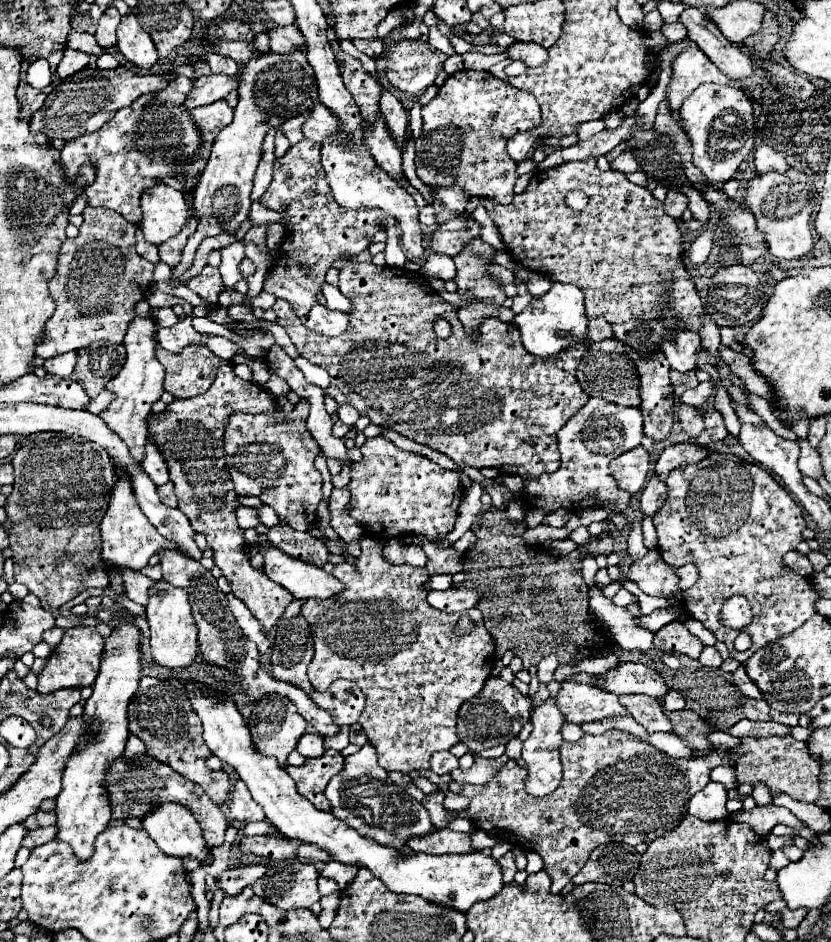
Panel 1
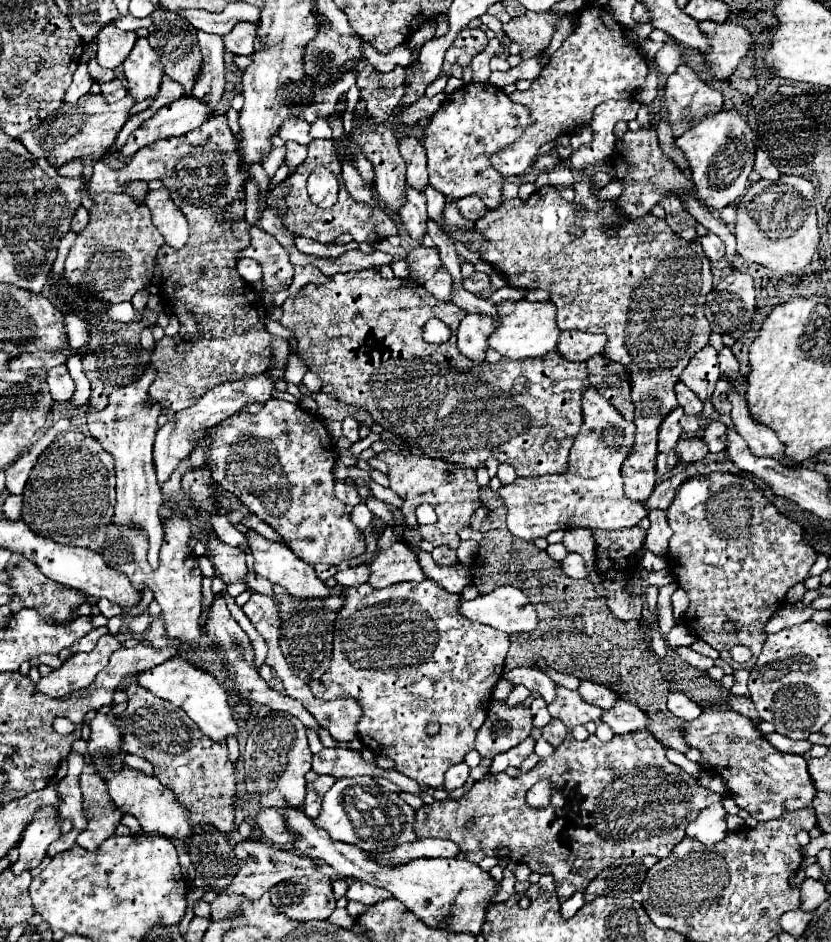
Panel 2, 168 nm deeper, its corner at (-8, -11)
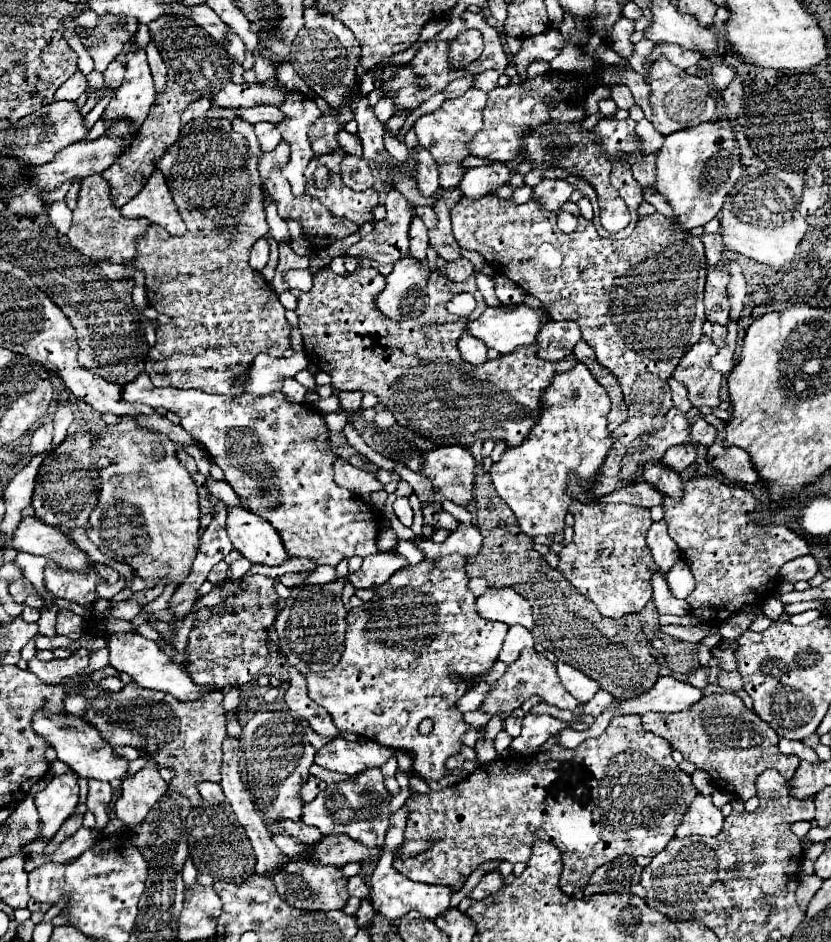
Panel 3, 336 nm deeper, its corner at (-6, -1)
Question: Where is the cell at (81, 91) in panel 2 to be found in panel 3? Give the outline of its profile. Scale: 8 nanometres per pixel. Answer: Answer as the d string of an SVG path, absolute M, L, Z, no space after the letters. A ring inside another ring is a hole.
M77 70L67 82L63 82L63 86L59 86L59 90L55 92L55 100L77 100L85 90L87 76L81 70Z

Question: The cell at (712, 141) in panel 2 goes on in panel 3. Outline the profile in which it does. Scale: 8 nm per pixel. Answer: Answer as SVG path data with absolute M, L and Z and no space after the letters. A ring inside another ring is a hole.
M729 120L703 122L695 128L665 136L657 162L657 190L675 210L675 228L691 230L715 218L725 196L741 178L741 172L741 148Z

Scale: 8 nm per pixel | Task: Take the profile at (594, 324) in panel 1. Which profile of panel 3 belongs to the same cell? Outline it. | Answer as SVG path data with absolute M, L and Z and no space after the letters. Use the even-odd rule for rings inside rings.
M549 320L537 338L539 356L543 360L563 360L573 352L579 340L581 330L575 320L563 320L563 322Z

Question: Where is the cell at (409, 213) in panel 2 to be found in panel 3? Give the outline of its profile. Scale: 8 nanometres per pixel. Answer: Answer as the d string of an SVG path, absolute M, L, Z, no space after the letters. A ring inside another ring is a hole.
M415 214L413 220L411 220L411 226L409 226L409 242L411 242L411 248L409 248L409 254L415 256L415 258L425 258L425 250L427 250L427 226L421 222L421 218Z

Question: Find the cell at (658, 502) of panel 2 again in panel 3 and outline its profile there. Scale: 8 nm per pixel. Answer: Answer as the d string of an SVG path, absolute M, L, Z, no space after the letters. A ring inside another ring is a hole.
M639 480L635 486L627 486L623 490L615 490L607 496L601 496L599 502L601 504L611 504L611 502L625 502L625 504L635 504L635 506L643 506L643 508L651 508L657 506L665 500L663 492L659 492L653 484Z

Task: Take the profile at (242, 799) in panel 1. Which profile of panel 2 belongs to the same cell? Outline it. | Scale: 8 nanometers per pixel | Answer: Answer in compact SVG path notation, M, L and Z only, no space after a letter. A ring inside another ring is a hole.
M261 808L255 820L269 842L275 842L279 846L293 846L293 836L289 836L289 830L285 828L285 818L277 810Z

